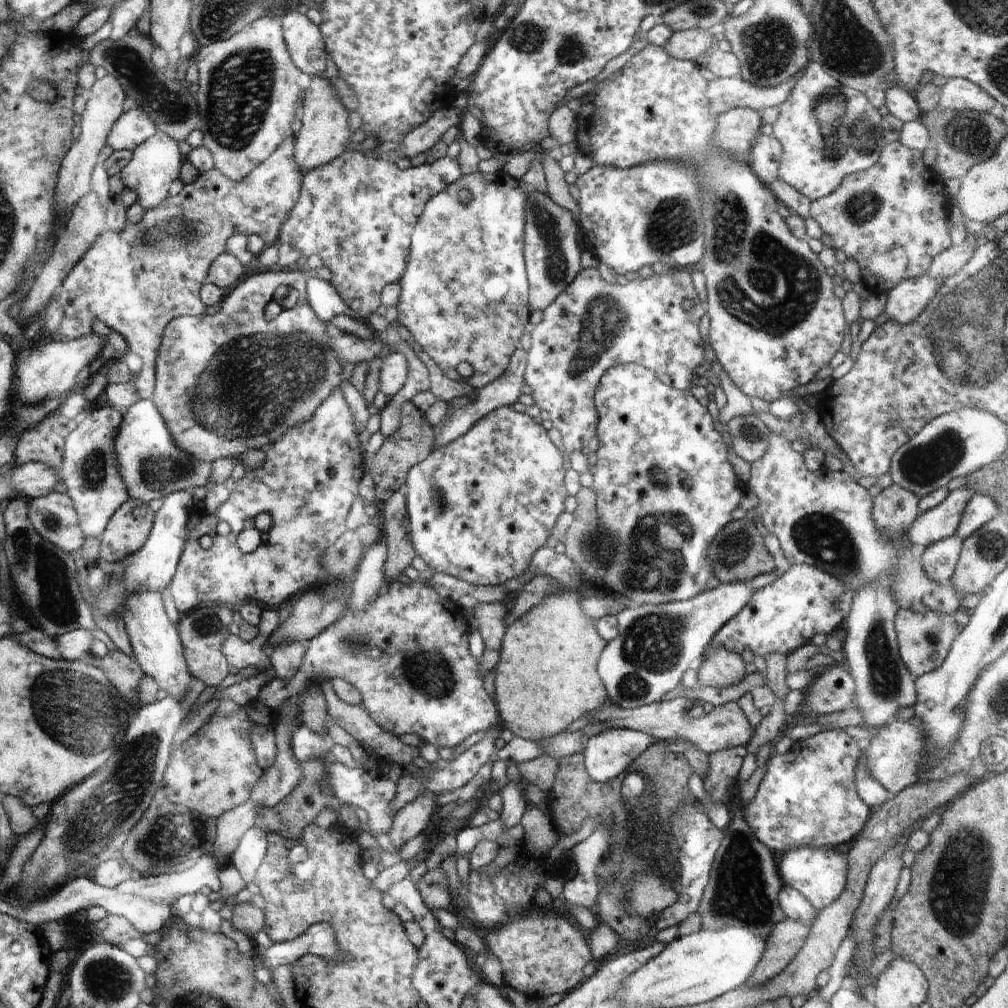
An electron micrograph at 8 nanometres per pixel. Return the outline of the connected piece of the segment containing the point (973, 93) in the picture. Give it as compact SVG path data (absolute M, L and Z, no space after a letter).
M949 78L940 87L937 108L940 110L952 109L962 111L990 112L996 106L985 90L964 78Z

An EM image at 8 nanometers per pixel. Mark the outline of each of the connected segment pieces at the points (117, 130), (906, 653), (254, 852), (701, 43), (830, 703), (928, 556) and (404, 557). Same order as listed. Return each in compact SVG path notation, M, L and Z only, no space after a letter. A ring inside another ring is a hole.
M133 107L116 120L108 136L108 144L116 150L133 151L156 134L157 128L150 122L148 114L140 108Z
M910 608L898 609L895 620L895 632L898 638L900 658L915 678L942 666L948 656L948 650L958 636L960 625L954 621L953 615L938 612L914 612Z
M255 824L246 830L240 844L232 852L230 864L236 867L245 884L255 882L258 867L262 863L267 848L267 834L258 830Z
M693 28L672 33L664 50L676 60L698 60L700 54L711 51L717 38L709 30Z
M840 666L828 668L816 676L811 687L805 690L805 703L814 714L825 715L830 712L844 712L852 709L852 694L854 694L854 680L852 676L842 670Z
M954 534L927 546L920 556L926 576L934 582L942 582L942 584L950 582L958 564L962 544L964 538Z
M396 491L390 500L381 505L384 522L382 526L382 538L386 540L387 559L384 566L385 577L392 581L396 580L406 567L412 564L417 556L410 532L406 530L406 498Z

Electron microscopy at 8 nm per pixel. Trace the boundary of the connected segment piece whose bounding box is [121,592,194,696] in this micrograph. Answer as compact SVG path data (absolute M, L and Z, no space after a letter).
M161 593L132 594L126 598L126 606L122 610L121 617L133 645L134 658L141 665L145 675L150 676L158 689L168 692L169 696L178 696L182 690L186 690L194 677L188 672L175 623L170 622L164 612Z

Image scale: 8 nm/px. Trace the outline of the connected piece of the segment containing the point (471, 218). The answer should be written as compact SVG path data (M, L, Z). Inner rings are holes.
M483 173L462 175L426 202L424 210L411 232L411 245L406 270L399 280L400 302L397 320L412 334L412 338L452 380L465 382L480 390L500 378L516 347L525 343L524 328L529 322L529 286L524 258L524 229L529 187L521 179L508 174ZM467 190L471 200L462 204L458 192ZM468 362L473 374L463 377L457 366Z

